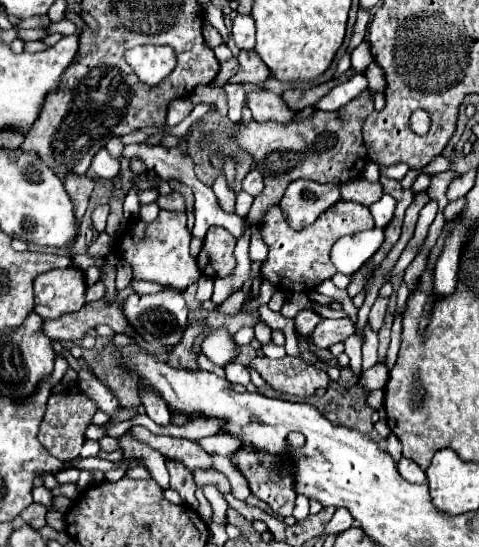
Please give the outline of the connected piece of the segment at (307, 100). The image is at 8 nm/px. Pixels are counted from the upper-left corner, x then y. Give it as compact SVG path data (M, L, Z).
M349 68L341 78L333 78L333 80L329 80L329 82L325 82L325 84L319 84L319 86L313 86L313 88L309 88L309 90L301 90L301 88L293 88L293 90L287 90L287 92L283 92L283 100L287 102L287 106L291 108L291 110L303 110L305 106L313 106L319 98L323 98L331 88L335 88L337 84L341 84L341 82L345 82L351 74L355 74L355 70L353 68Z

